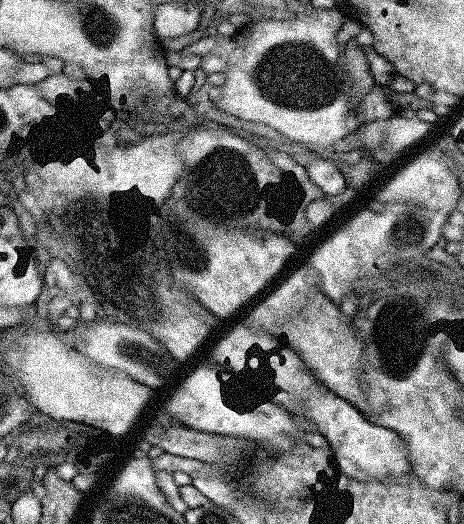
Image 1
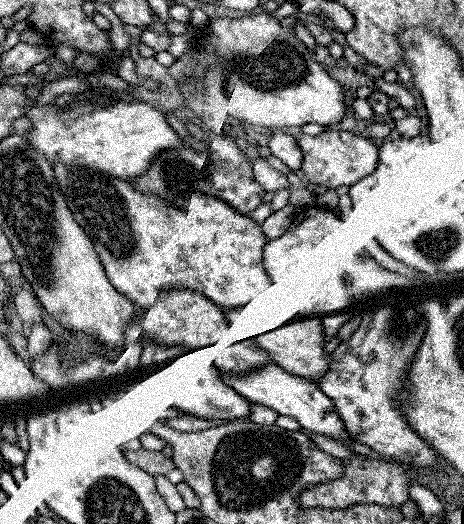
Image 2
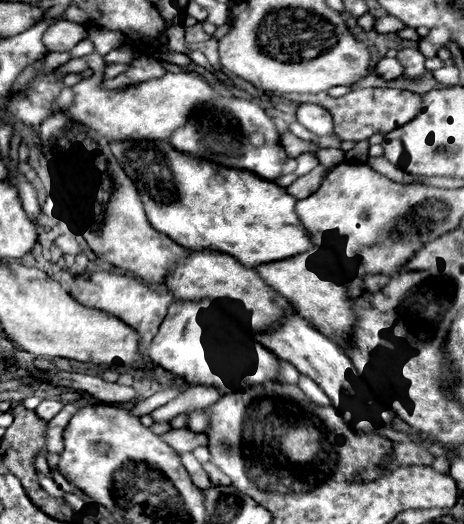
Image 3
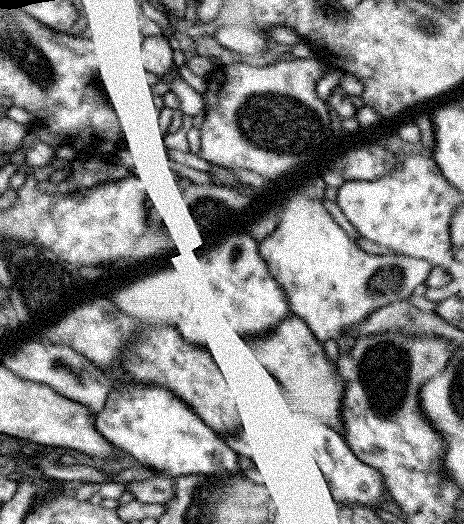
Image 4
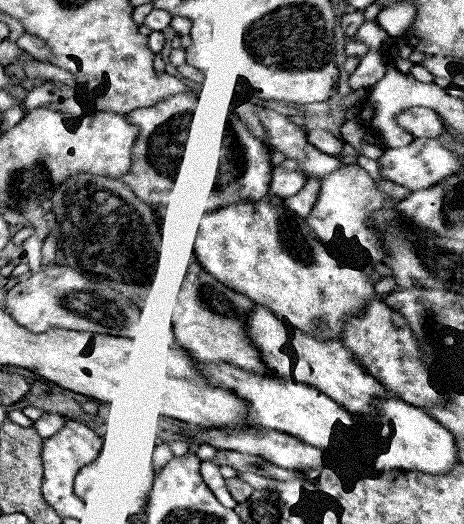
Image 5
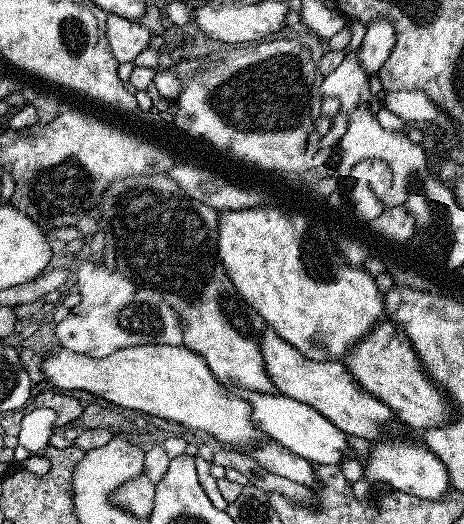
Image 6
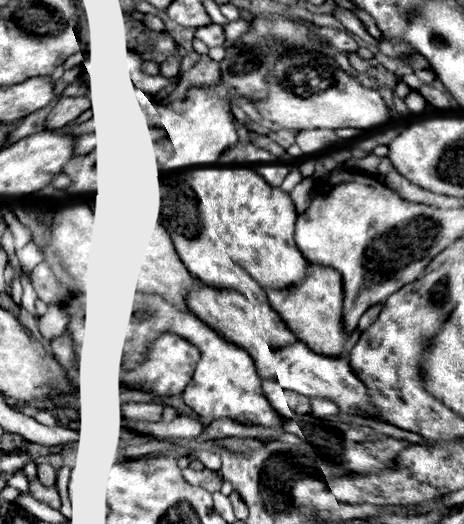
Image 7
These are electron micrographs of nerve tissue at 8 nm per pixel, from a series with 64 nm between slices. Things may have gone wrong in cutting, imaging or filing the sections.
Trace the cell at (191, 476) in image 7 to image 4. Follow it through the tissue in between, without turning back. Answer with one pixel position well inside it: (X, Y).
(134, 511)

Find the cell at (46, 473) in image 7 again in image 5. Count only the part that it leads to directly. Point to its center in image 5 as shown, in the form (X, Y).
(49, 425)

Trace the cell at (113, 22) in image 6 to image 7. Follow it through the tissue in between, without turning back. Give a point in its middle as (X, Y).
(188, 10)

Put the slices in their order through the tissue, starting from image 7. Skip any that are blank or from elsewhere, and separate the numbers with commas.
7, 2, 3, 4, 1, 5, 6

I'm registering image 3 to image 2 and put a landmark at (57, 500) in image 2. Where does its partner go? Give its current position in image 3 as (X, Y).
(80, 478)

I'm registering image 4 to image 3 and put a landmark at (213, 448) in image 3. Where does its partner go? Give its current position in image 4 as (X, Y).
(160, 517)

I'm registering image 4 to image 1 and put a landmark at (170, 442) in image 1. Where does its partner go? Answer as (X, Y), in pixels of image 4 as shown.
(139, 488)

